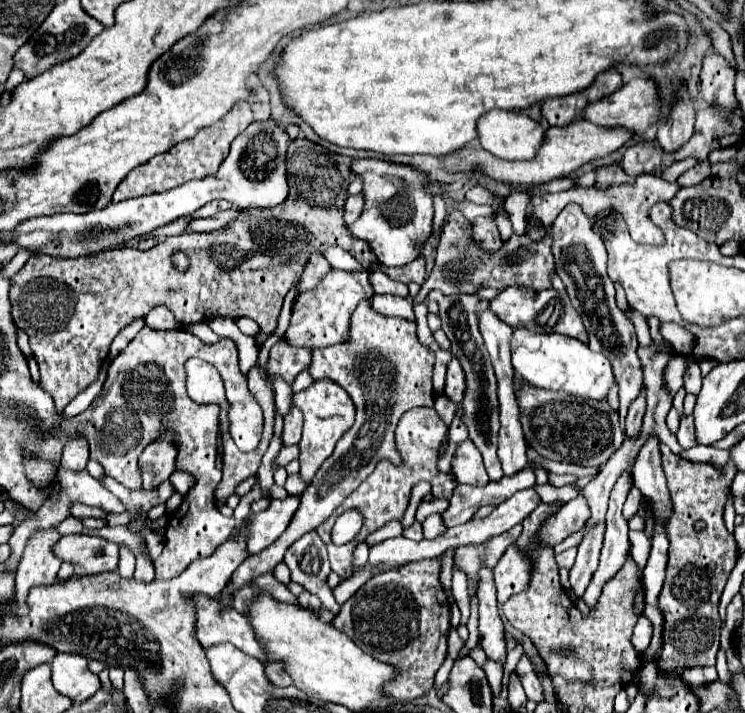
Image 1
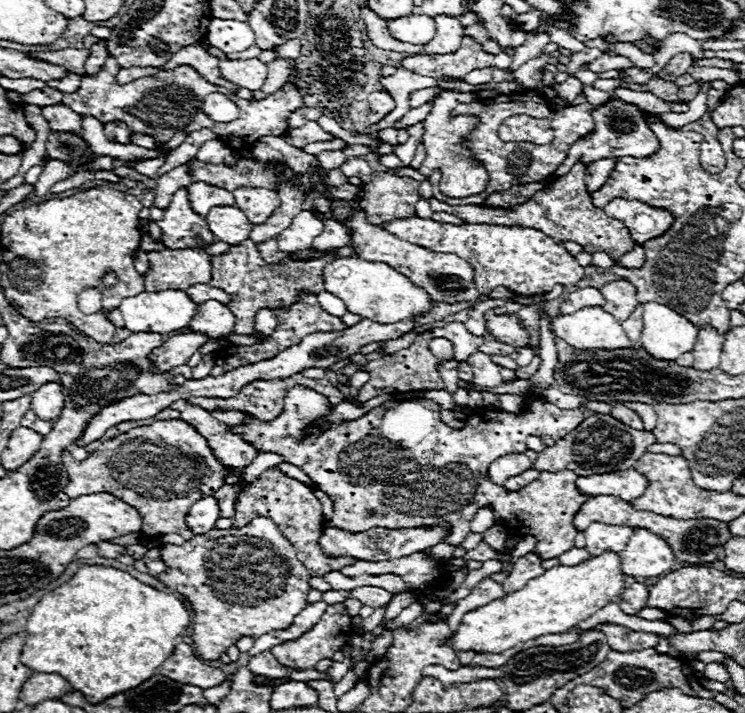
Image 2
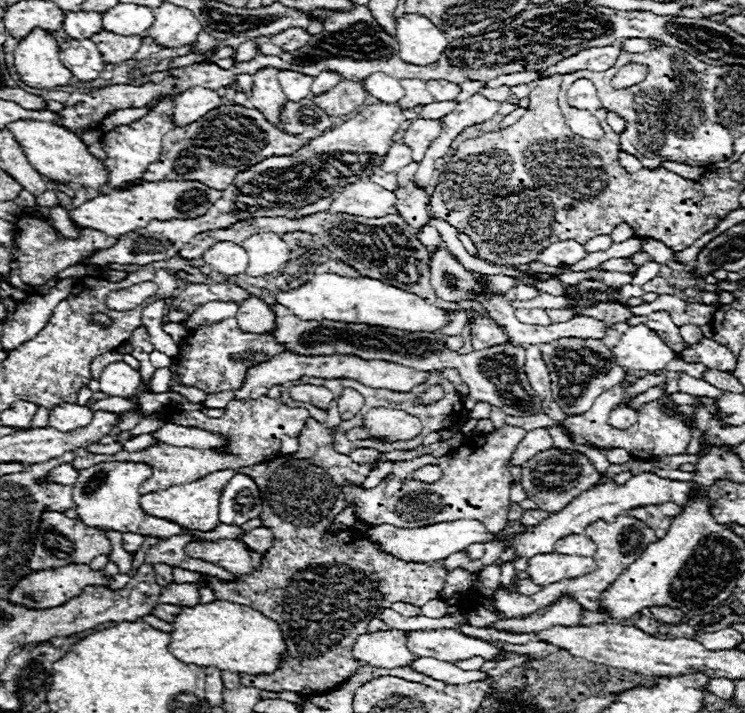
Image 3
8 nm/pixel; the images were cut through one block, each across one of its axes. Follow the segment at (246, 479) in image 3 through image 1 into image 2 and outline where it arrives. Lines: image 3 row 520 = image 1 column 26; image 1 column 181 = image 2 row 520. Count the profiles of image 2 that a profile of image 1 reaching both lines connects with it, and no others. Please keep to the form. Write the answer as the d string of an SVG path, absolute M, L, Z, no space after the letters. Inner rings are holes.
M206 496L192 504L190 512L186 514L186 524L194 534L206 534L214 528L218 518L220 518L220 508L216 498Z

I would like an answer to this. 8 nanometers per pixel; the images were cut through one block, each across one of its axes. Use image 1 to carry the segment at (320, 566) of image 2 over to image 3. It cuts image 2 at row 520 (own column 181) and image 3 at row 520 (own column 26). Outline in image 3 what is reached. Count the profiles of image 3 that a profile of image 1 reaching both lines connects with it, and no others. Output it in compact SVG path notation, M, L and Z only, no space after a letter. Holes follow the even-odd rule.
M310 418L306 428L300 432L300 446L294 454L278 456L270 462L244 466L236 470L250 476L258 484L258 490L262 492L260 520L264 526L268 526L274 532L274 546L264 554L262 568L254 570L248 576L242 576L238 582L220 582L216 578L208 578L208 580L218 600L230 600L234 604L260 610L264 616L278 620L278 626L286 632L288 658L282 664L282 668L266 676L242 674L242 684L270 690L270 692L288 690L288 692L300 692L300 694L318 694L318 692L330 690L332 686L346 680L346 676L352 676L356 672L360 662L354 660L352 648L356 638L362 632L366 632L366 626L372 618L376 618L384 608L390 608L390 604L394 602L406 602L406 604L422 607L428 600L442 599L442 590L448 572L442 560L406 562L406 560L394 558L392 554L382 552L376 544L372 544L360 532L354 532L354 530L338 530L334 534L326 534L336 514L340 514L346 504L342 494L342 484L346 480L352 484L362 484L366 476L372 472L372 466L356 464L346 454L336 452L332 430L322 426L314 418ZM300 446L306 452L306 458L300 458Z

